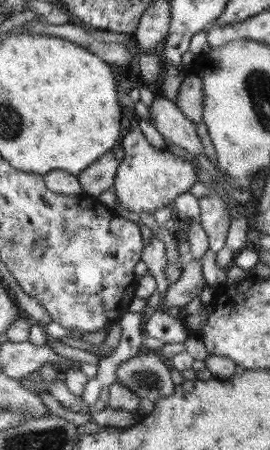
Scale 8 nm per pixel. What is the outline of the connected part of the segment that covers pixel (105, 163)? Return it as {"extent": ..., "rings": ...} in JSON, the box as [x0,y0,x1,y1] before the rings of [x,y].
{"extent":[77,152,120,197],"rings":[[[112,152],[105,153],[97,161],[93,161],[87,169],[83,169],[77,175],[81,183],[82,194],[98,197],[114,186],[119,165],[120,161]]]}

